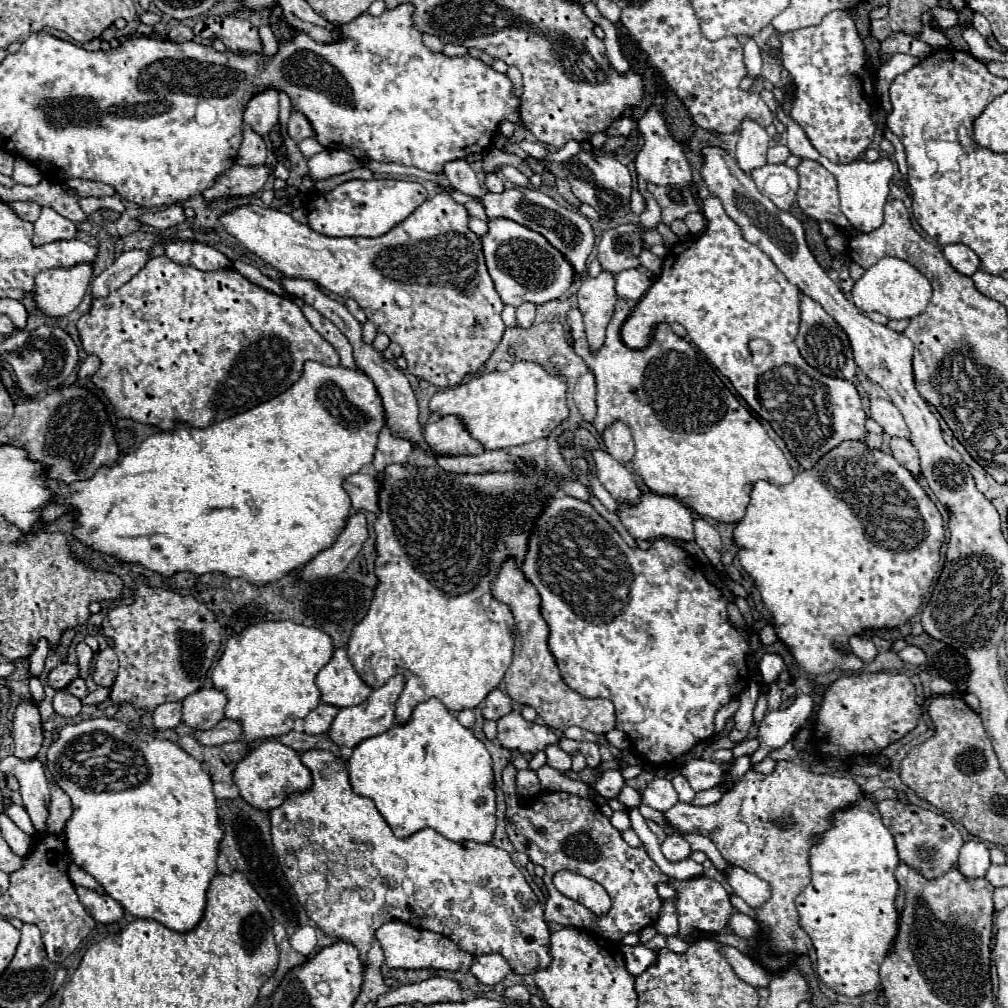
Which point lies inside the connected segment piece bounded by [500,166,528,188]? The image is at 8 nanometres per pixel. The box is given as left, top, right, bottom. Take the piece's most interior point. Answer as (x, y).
(514, 175)

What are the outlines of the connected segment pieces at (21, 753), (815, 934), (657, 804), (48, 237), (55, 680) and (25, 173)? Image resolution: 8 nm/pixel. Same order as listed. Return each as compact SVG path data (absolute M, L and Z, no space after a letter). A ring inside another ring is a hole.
M20 700L20 704L14 710L12 720L12 738L16 744L16 756L30 760L38 754L42 746L42 720L38 704L32 700Z
M864 796L858 804L838 810L834 814L834 826L824 832L816 844L812 844L810 852L812 882L796 898L796 908L800 912L800 926L810 934L816 948L817 974L828 988L850 998L874 992L880 984L880 964L890 952L898 932L898 912L894 906L898 882L894 878L894 870L900 864L894 838L882 824L874 800Z
M654 778L652 782L648 782L648 786L642 792L642 802L654 810L662 810L666 812L668 808L672 808L678 802L678 794L672 786L670 780L666 778Z
M42 208L40 218L34 222L34 244L42 246L54 240L72 240L76 238L76 224L60 216L52 208Z
M64 662L64 664L60 664L60 666L56 666L52 672L50 672L50 684L52 684L52 688L56 688L56 690L62 690L62 688L66 688L72 680L76 680L78 678L78 672L80 672L80 668L78 668L78 664L70 664L70 662Z
M16 158L12 180L14 180L16 184L36 186L36 184L42 180L42 174L40 174L40 170L38 170L34 164L30 164L28 160L24 160L24 158Z

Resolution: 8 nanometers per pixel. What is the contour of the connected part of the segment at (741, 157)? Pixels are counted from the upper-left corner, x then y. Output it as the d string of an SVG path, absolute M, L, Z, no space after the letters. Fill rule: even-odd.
M746 118L740 126L740 140L736 146L736 162L738 166L750 174L750 170L766 164L766 150L770 146L770 138L766 130L754 120Z

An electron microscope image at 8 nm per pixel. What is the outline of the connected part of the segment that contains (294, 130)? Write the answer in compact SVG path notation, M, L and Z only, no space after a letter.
M292 110L290 122L288 122L288 134L290 134L292 140L300 142L300 140L304 140L304 138L314 136L314 128L312 128L312 124L308 122L308 118L306 118L302 112Z

